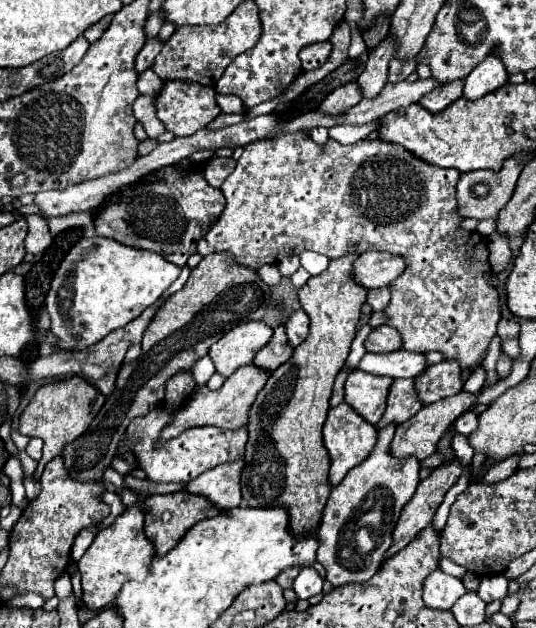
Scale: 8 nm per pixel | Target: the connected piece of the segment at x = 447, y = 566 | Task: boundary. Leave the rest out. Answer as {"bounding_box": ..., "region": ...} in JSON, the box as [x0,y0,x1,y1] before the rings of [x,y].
{"bounding_box":[439,556,467,579],"region":[[[440,556],[439,558],[439,567],[444,573],[452,575],[458,579],[462,579],[467,572],[464,567],[457,565],[453,561],[443,556]]]}

